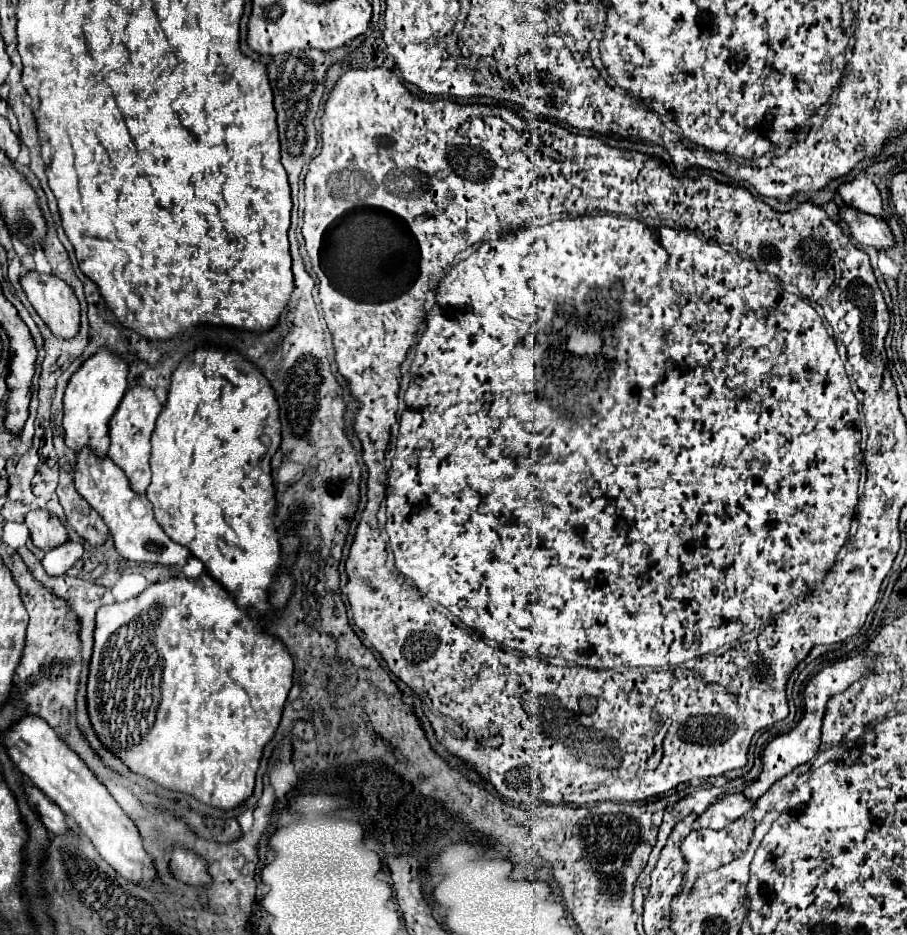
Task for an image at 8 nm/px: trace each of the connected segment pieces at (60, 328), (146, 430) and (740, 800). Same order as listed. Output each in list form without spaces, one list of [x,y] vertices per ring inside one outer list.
[[[29,270],[21,276],[21,286],[43,318],[43,322],[59,338],[71,338],[79,332],[79,300],[73,288],[55,274]]]
[[[133,386],[125,392],[117,412],[111,416],[109,420],[109,438],[111,438],[111,446],[109,446],[109,458],[115,460],[115,464],[119,468],[123,468],[123,472],[127,474],[127,478],[131,480],[131,488],[135,488],[135,492],[143,494],[149,486],[151,480],[151,470],[149,470],[149,454],[151,454],[151,432],[155,428],[155,420],[161,412],[161,402],[157,400],[155,392],[151,392],[149,388],[139,388]]]
[[[729,794],[715,804],[711,804],[699,818],[699,828],[713,828],[721,830],[723,826],[735,822],[743,814],[747,814],[751,808],[755,808],[755,800],[745,798],[745,794]]]

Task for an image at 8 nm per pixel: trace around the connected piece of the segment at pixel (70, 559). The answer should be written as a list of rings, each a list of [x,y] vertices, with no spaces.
[[[67,540],[65,544],[59,544],[59,548],[51,548],[41,562],[49,574],[59,576],[65,574],[81,556],[83,556],[83,544],[77,540]]]

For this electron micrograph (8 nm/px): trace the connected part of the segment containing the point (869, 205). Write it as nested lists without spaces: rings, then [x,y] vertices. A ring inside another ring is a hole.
[[[857,176],[853,182],[841,184],[837,192],[847,206],[859,212],[883,218],[883,202],[881,202],[879,190],[873,184],[873,180],[869,180],[867,176]]]

